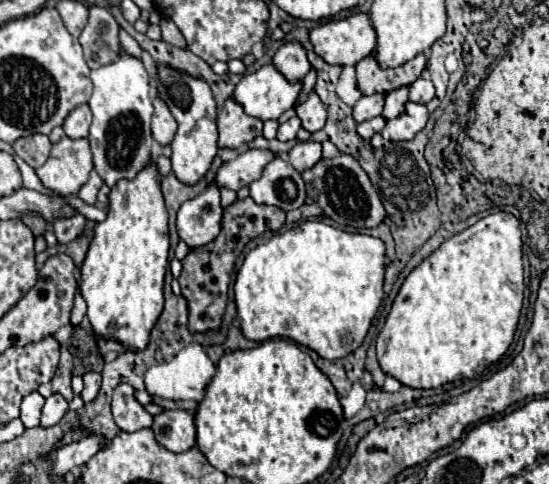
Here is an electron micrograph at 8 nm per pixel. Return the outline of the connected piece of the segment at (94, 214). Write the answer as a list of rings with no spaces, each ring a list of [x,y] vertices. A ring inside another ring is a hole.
[[[70,195],[70,197],[66,197],[66,201],[74,207],[74,209],[78,209],[78,213],[82,213],[86,219],[90,219],[90,221],[96,221],[96,223],[100,223],[102,219],[106,219],[106,209],[98,209],[98,207],[92,207],[92,205],[88,205],[88,203],[84,203],[82,199],[78,199],[76,195]]]

